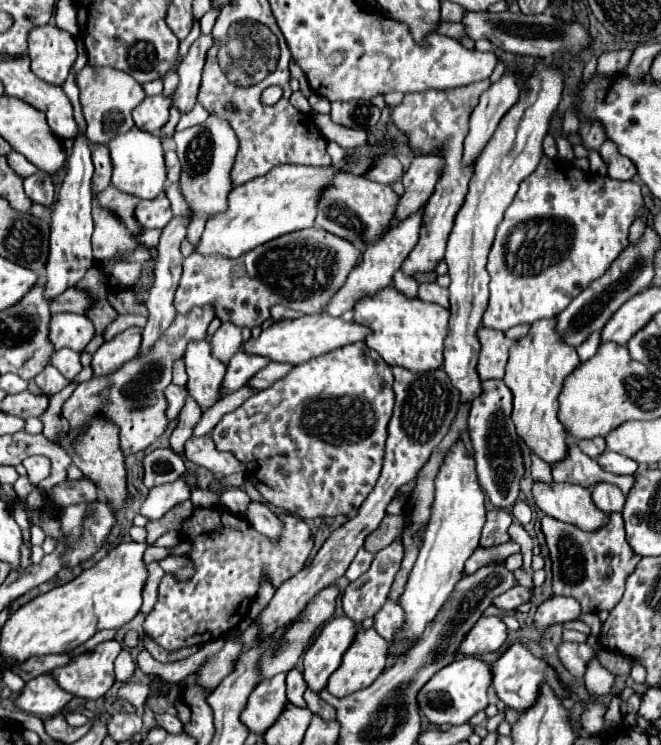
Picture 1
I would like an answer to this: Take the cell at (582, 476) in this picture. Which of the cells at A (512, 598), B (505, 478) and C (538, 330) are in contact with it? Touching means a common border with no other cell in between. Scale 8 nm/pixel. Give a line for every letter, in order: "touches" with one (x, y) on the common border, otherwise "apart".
A: apart
B: apart
C: touches (565, 453)

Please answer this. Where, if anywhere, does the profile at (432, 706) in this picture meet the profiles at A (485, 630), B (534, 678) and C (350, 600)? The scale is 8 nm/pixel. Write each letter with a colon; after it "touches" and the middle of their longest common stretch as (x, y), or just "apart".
A: touches (469, 655)
B: touches (491, 678)
C: apart

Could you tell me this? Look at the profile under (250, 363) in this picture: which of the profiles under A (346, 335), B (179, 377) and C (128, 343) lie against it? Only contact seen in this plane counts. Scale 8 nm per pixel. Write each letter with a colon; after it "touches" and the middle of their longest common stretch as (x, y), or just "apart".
A: touches (254, 355)
B: apart
C: apart

